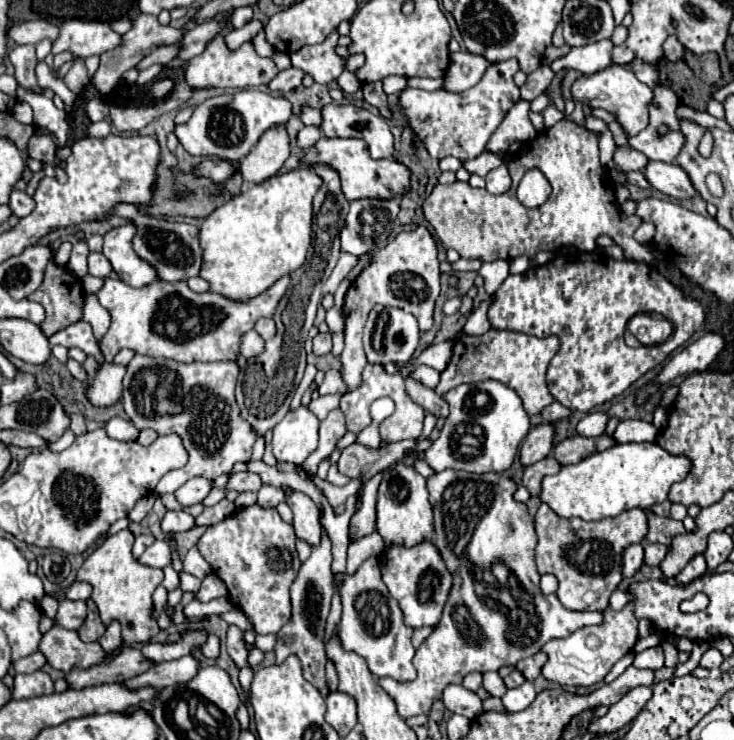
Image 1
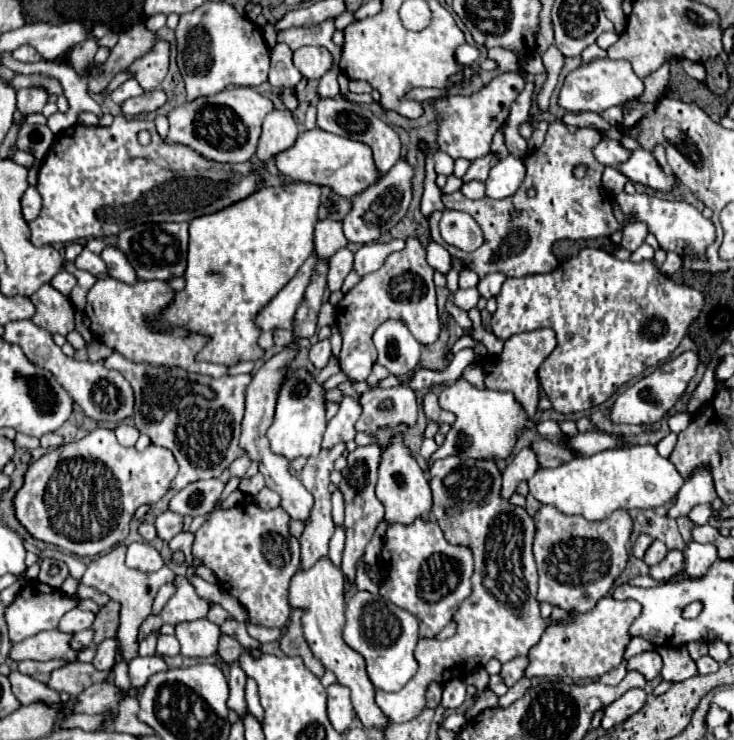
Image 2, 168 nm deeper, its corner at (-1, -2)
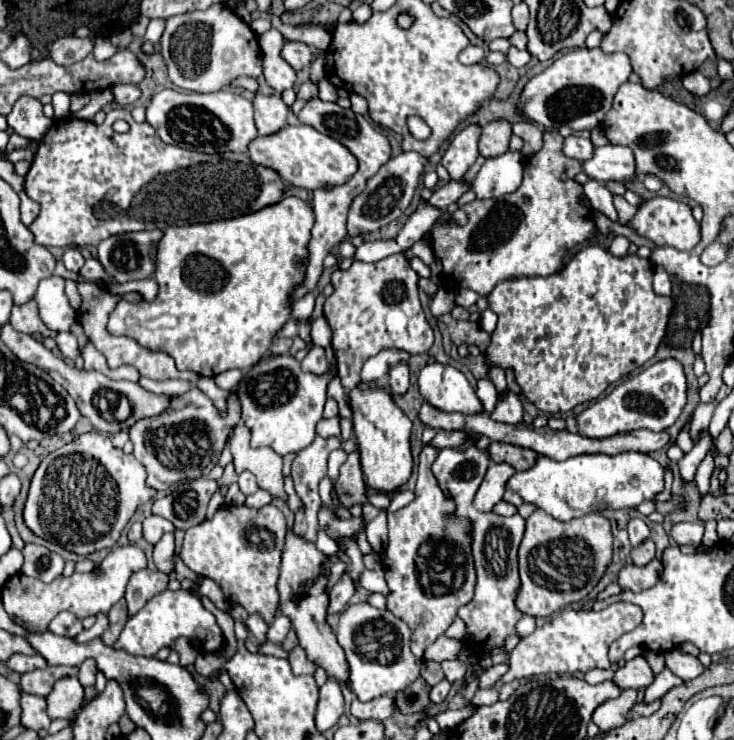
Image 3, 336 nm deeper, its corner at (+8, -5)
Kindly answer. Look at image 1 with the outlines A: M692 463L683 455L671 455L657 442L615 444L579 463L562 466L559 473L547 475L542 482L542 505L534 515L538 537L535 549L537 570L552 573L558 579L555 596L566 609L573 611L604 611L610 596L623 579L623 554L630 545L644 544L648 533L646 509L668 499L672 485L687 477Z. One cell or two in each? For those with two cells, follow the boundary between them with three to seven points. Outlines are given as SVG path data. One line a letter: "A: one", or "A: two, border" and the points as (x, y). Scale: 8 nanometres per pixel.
A: two, border (542, 503), (560, 516), (579, 516), (584, 520), (616, 516), (633, 507), (645, 510)

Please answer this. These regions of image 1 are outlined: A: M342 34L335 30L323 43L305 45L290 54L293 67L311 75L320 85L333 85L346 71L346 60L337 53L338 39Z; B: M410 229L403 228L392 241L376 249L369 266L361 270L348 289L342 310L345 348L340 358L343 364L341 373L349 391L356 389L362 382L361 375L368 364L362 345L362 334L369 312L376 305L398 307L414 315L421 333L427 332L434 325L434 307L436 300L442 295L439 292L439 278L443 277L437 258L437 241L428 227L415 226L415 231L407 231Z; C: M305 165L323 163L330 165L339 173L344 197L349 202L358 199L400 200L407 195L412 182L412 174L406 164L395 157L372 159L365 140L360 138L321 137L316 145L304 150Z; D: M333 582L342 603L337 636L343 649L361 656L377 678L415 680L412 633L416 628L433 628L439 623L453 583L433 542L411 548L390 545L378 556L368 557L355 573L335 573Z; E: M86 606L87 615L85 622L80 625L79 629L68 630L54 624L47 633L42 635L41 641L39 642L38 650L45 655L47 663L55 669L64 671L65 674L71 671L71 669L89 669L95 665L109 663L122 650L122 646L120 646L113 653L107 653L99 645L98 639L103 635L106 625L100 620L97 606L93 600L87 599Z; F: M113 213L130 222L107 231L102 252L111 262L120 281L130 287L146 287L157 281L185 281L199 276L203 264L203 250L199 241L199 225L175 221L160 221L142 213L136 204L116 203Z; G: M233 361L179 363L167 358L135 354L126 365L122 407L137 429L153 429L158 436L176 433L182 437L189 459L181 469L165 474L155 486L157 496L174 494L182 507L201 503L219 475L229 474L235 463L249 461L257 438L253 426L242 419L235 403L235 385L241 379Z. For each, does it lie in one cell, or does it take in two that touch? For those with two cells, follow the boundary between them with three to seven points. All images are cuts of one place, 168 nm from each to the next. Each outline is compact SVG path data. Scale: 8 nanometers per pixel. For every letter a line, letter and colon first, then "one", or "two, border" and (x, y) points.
A: one
B: one
C: one
D: two, border (378, 556), (381, 580), (397, 602), (402, 613), (403, 622), (414, 629)
E: two, border (76, 629), (76, 633), (83, 641), (97, 641)
F: two, border (130, 221), (137, 227), (132, 239), (134, 250), (154, 267), (162, 279)
G: two, border (212, 482), (202, 476), (193, 476), (174, 494)

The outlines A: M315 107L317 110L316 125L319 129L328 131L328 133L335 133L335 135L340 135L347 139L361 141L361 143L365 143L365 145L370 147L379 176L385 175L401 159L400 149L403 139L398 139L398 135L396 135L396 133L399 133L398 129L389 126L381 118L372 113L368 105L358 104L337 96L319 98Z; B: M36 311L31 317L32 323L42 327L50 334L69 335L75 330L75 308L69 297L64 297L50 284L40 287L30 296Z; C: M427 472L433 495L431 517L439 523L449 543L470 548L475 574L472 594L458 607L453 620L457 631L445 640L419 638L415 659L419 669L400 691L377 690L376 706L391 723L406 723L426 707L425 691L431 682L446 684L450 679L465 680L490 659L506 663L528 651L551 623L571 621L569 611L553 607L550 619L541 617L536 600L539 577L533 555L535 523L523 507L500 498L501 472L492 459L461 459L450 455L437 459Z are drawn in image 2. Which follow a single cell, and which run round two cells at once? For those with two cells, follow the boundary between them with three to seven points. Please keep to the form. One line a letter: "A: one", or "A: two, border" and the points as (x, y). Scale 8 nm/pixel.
A: one
B: one
C: one

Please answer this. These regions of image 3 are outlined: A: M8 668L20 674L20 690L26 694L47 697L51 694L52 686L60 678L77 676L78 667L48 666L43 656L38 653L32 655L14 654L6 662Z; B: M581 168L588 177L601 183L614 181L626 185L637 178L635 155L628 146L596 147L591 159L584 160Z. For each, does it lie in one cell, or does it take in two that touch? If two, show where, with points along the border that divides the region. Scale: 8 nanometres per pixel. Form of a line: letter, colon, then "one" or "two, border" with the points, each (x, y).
A: two, border (47, 665), (33, 669), (20, 675)
B: one

